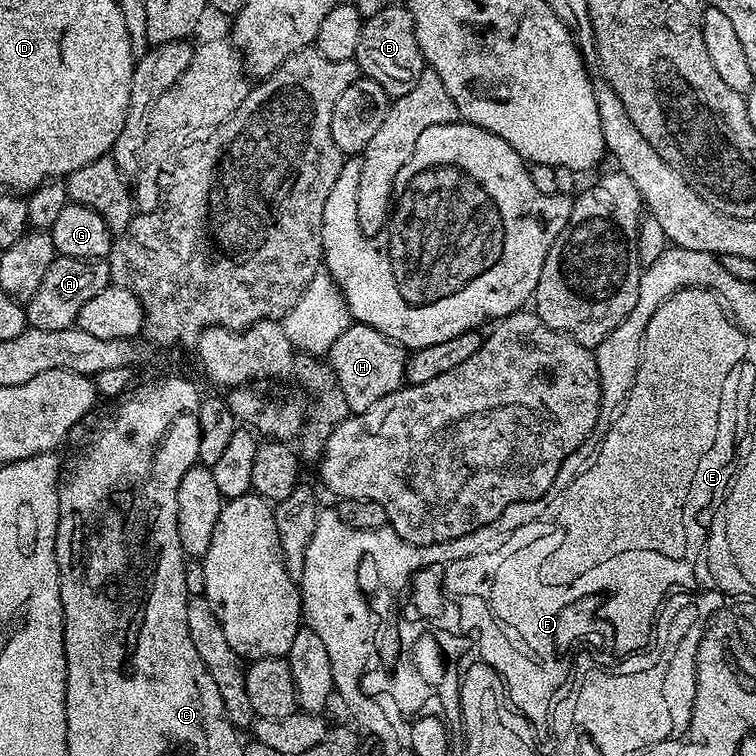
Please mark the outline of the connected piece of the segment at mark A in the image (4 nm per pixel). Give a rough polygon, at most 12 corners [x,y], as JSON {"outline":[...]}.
{"outline":[[57,256],[26,301],[27,327],[66,330],[108,269]]}

